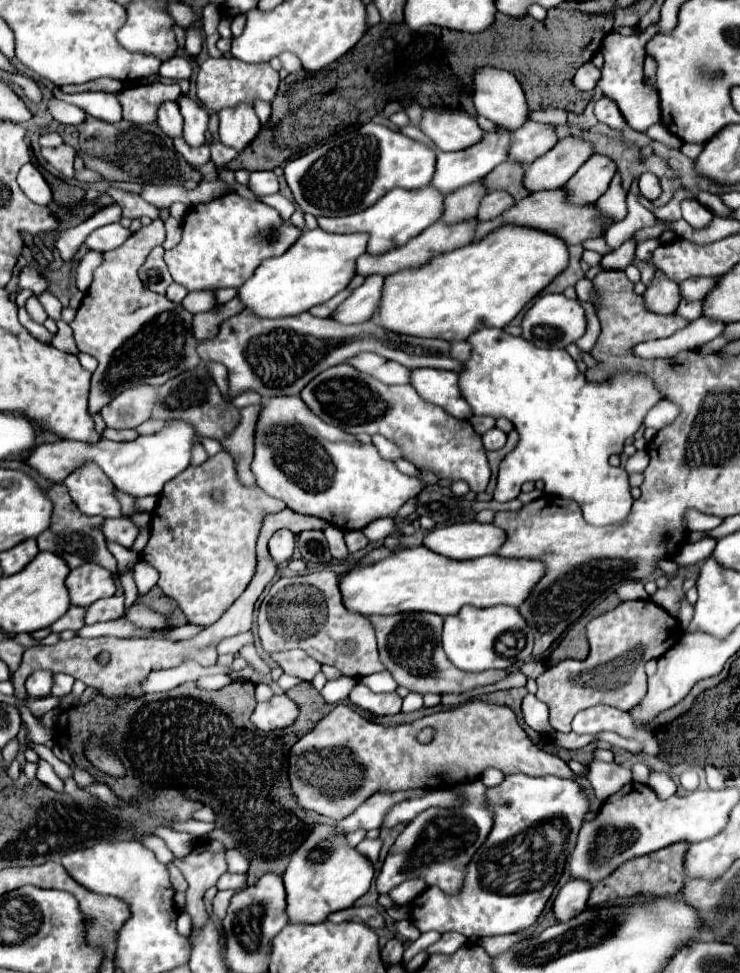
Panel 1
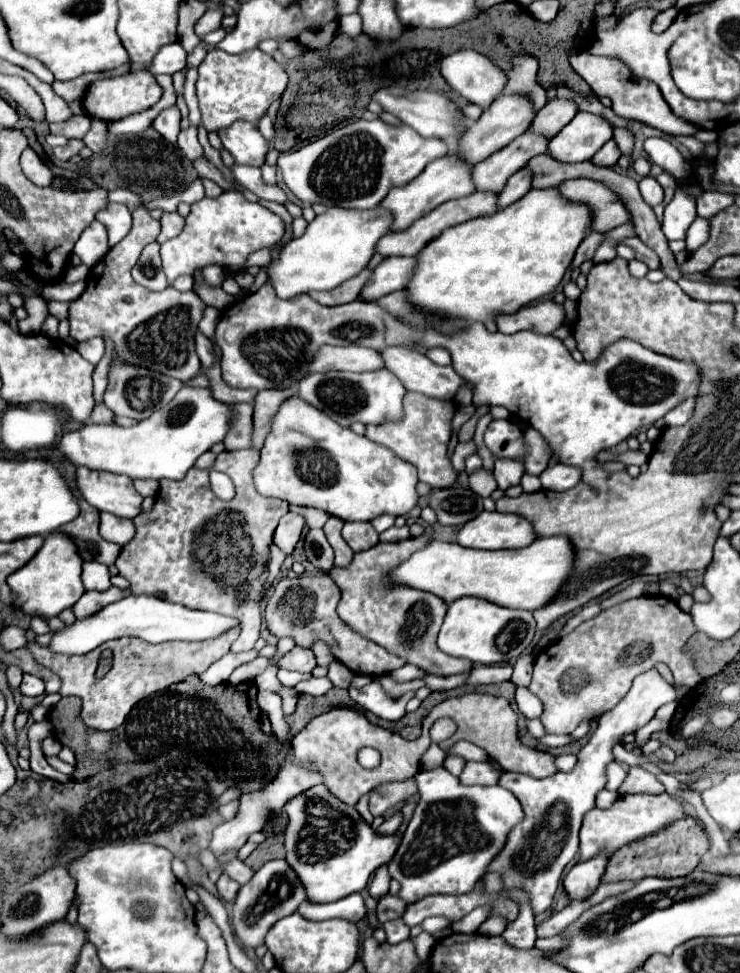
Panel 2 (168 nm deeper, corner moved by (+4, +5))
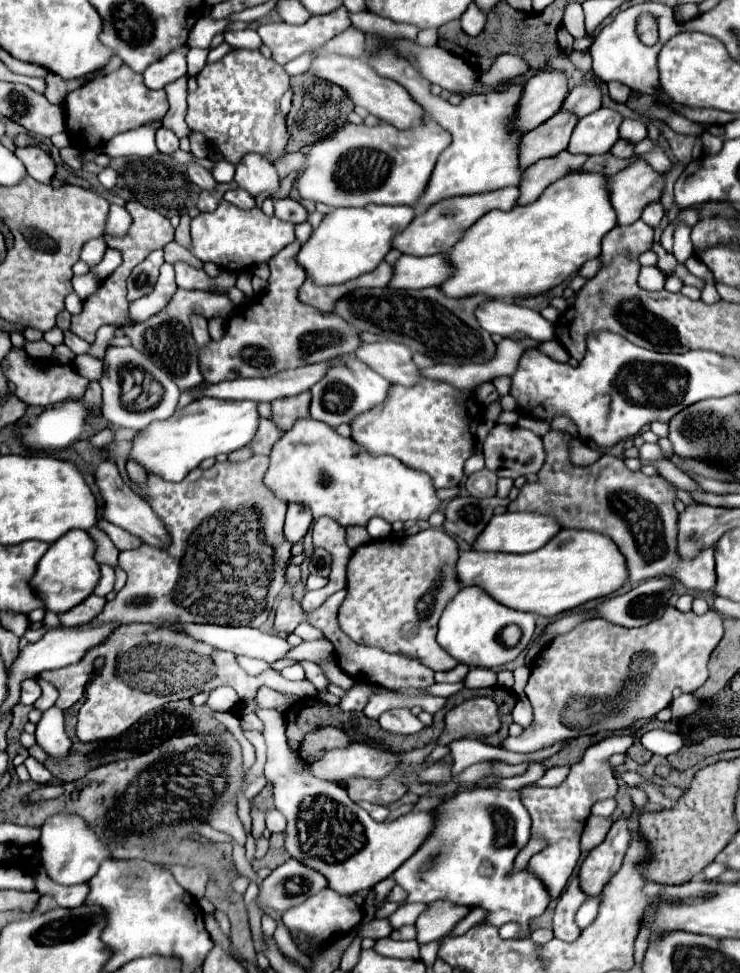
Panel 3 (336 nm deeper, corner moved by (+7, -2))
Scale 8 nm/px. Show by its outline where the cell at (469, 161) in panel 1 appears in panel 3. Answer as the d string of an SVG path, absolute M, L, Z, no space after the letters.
M542 70L526 82L524 94L516 118L510 128L518 132L530 132L548 118L552 118L568 96L568 78L558 70Z

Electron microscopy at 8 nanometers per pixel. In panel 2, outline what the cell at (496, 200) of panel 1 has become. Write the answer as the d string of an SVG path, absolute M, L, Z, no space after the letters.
M519 169L513 177L507 179L507 185L497 195L497 207L509 207L511 203L519 201L523 195L527 195L531 189L531 173L527 169Z

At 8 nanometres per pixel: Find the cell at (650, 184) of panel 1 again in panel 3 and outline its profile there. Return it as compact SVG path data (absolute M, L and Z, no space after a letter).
M660 202L646 206L644 212L642 212L642 220L644 220L648 226L652 226L652 228L658 228L662 216L664 216L664 210L662 210L662 204L660 204Z

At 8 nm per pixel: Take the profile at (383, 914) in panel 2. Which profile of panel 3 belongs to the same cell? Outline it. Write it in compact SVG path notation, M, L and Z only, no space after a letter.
M366 920L362 922L358 934L362 938L372 938L372 940L380 940L384 936L390 936L392 932L392 926L388 926L386 920Z

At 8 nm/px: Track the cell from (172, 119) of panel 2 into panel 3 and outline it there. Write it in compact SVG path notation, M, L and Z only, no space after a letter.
M158 128L156 130L156 146L158 146L158 150L162 154L176 152L178 150L178 144L180 144L180 140L178 140L178 136L174 132L170 132L166 128Z

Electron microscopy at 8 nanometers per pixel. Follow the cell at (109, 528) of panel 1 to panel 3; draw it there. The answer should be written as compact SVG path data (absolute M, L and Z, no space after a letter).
M100 520L100 524L98 524L108 536L110 536L110 540L114 542L114 546L118 548L118 550L128 550L128 548L138 548L140 544L142 544L142 540L140 538L136 538L136 536L132 536L130 532L126 532L126 530L122 530L122 528L118 528L118 526L114 526L112 522L108 522L108 520Z

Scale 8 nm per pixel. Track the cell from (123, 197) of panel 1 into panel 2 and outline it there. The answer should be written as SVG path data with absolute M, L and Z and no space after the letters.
M163 213L161 215L161 233L159 233L159 243L165 243L173 237L177 237L183 229L183 217L179 213Z

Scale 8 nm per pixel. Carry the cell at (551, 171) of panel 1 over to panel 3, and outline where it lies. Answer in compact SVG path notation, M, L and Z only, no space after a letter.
M600 108L584 118L580 118L578 126L572 132L572 140L568 150L572 154L604 154L612 148L612 144L620 138L618 128L622 124L622 114L610 108Z

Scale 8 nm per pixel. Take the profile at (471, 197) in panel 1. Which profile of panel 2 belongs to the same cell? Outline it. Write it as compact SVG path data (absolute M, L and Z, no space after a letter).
M523 133L515 141L511 141L505 149L493 153L485 161L477 163L473 167L471 179L475 185L475 191L481 193L499 193L505 185L505 181L519 171L527 161L535 155L541 155L547 151L547 139L533 133Z

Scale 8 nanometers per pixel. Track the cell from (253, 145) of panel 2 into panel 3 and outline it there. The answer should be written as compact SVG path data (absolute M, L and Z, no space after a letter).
M260 154L244 156L244 160L236 166L234 182L238 184L238 188L250 192L254 198L260 194L274 198L280 188L280 176L276 168Z

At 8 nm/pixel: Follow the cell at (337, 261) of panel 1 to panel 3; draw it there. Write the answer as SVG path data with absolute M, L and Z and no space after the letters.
M368 204L364 208L336 208L312 232L296 260L316 284L342 284L360 274L372 272L392 250L394 236L398 236L414 216L416 210L412 206Z

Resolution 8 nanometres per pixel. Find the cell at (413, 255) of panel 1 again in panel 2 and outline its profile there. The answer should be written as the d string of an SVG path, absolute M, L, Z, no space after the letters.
M471 193L463 199L453 199L453 201L447 201L447 203L441 203L439 207L435 207L431 213L427 213L425 217L417 219L409 229L401 231L401 233L387 233L379 239L377 247L375 247L375 253L383 255L383 257L413 257L417 255L429 241L433 241L435 237L439 237L445 229L449 227L455 227L455 225L461 225L465 221L471 221L471 219L477 219L477 217L487 217L487 215L493 215L497 211L497 195L495 193Z

